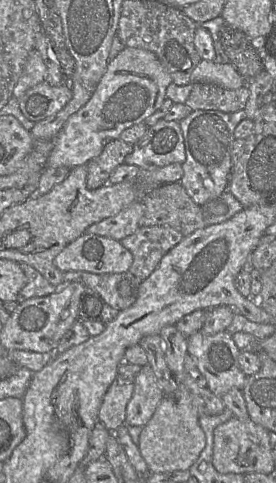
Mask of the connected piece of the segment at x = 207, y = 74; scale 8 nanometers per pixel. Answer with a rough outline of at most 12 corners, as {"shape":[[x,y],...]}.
{"shape":[[201,59],[191,83],[234,90],[247,85],[231,63]]}

